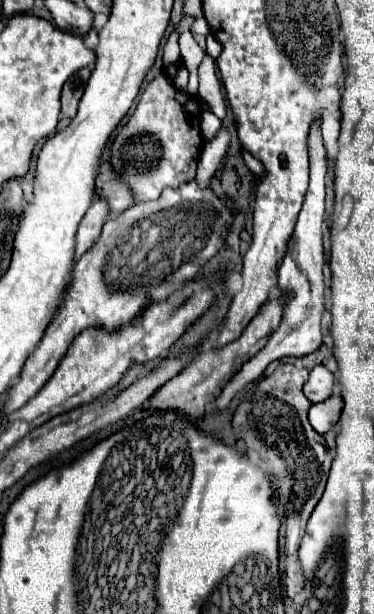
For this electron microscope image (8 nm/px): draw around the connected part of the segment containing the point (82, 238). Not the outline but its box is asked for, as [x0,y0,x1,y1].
[74,197,110,259]

